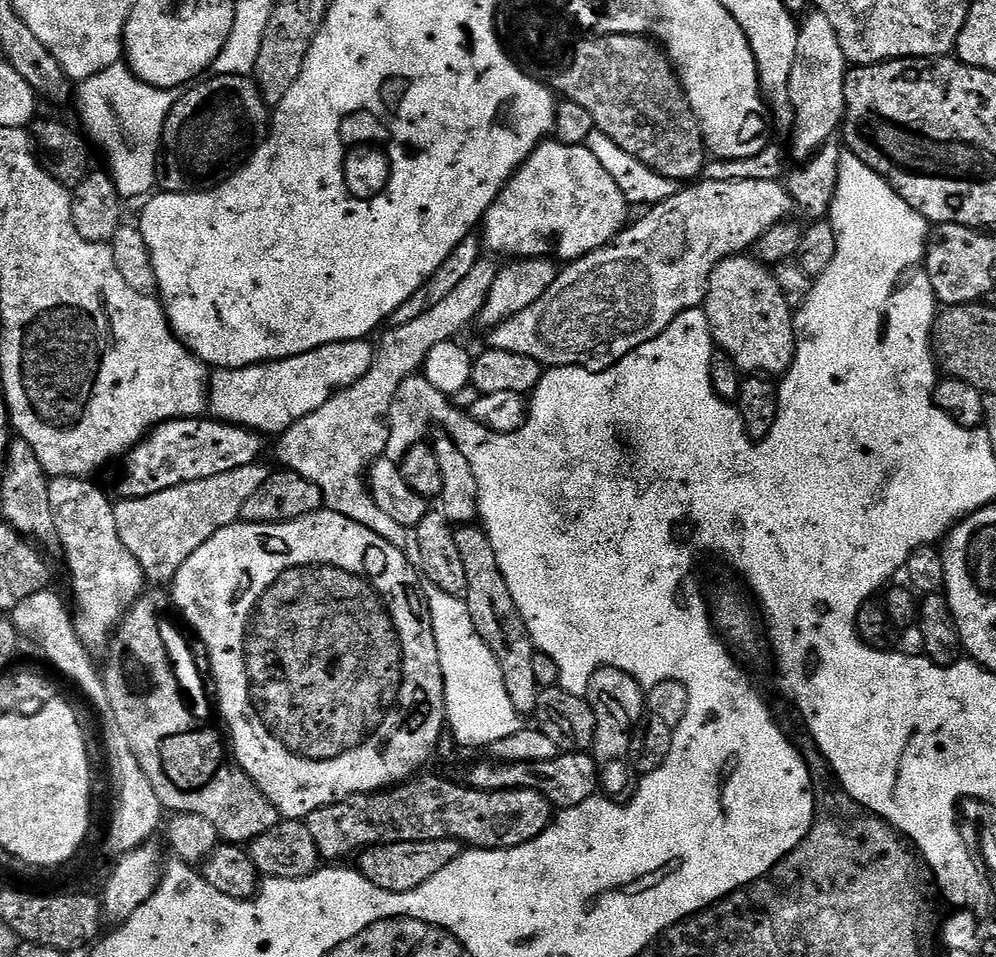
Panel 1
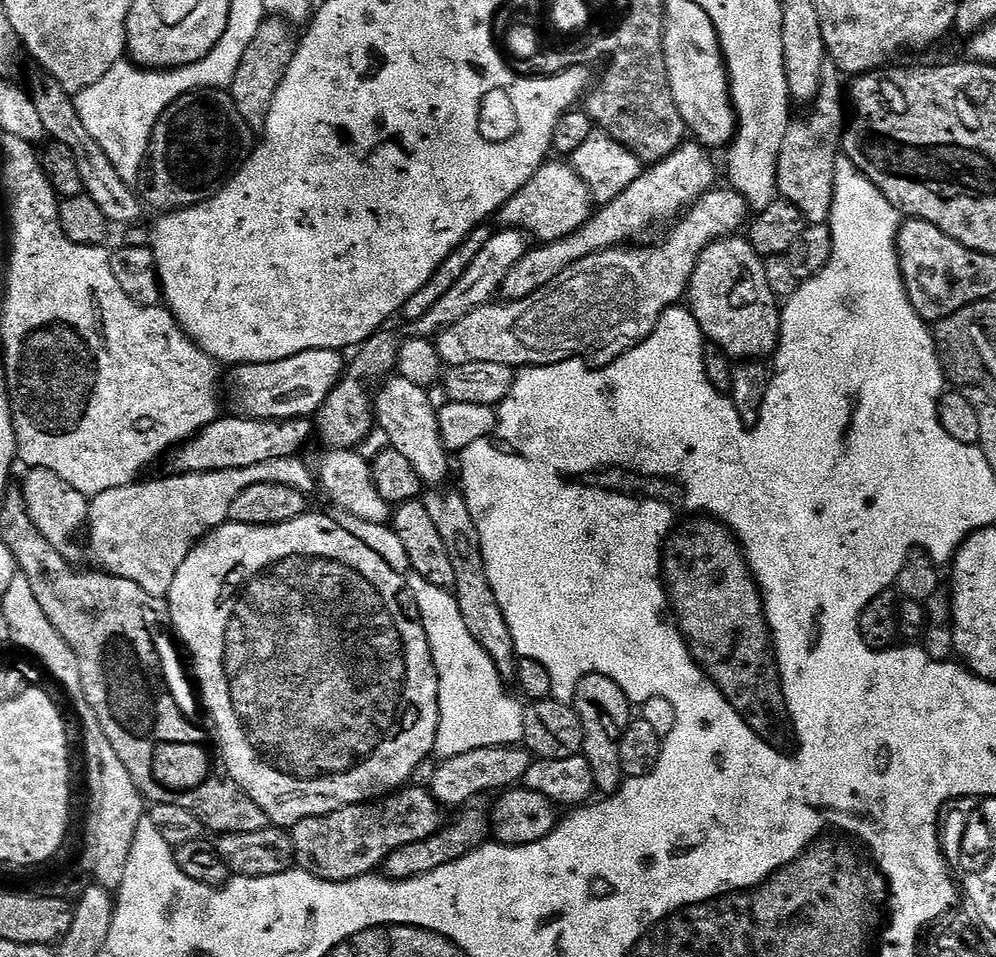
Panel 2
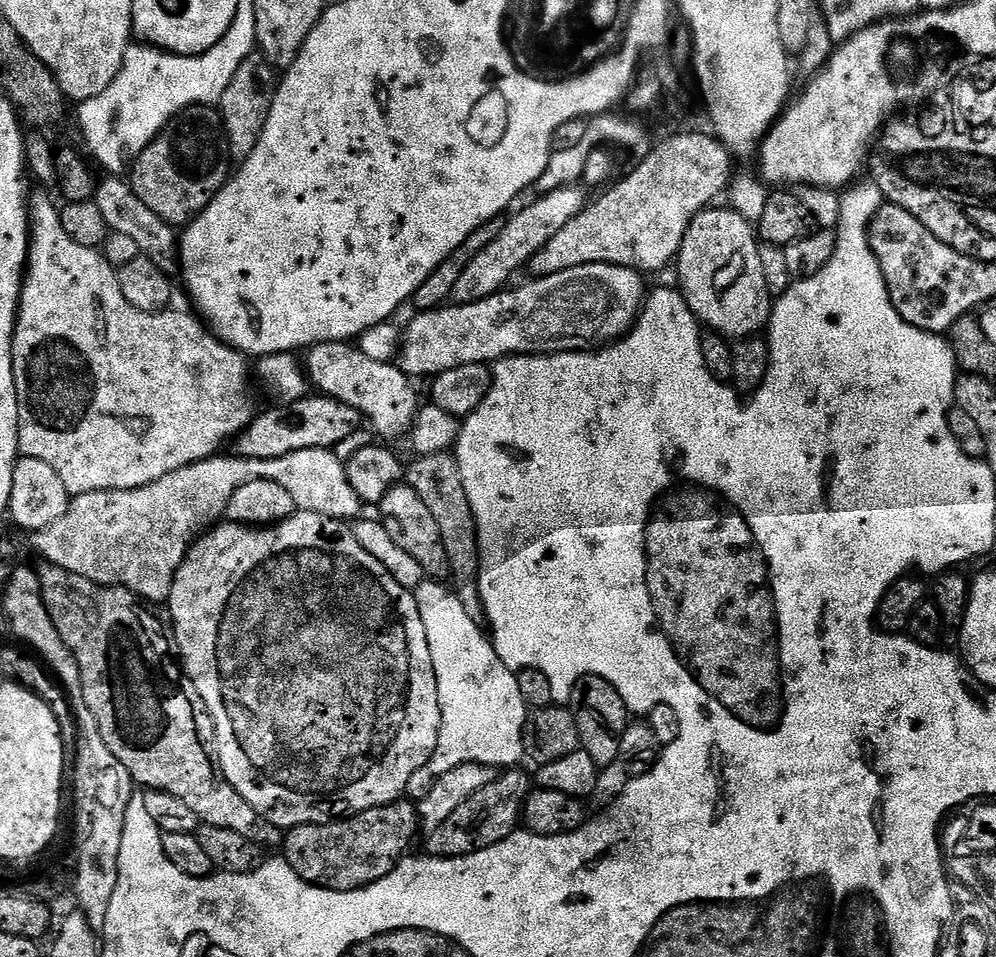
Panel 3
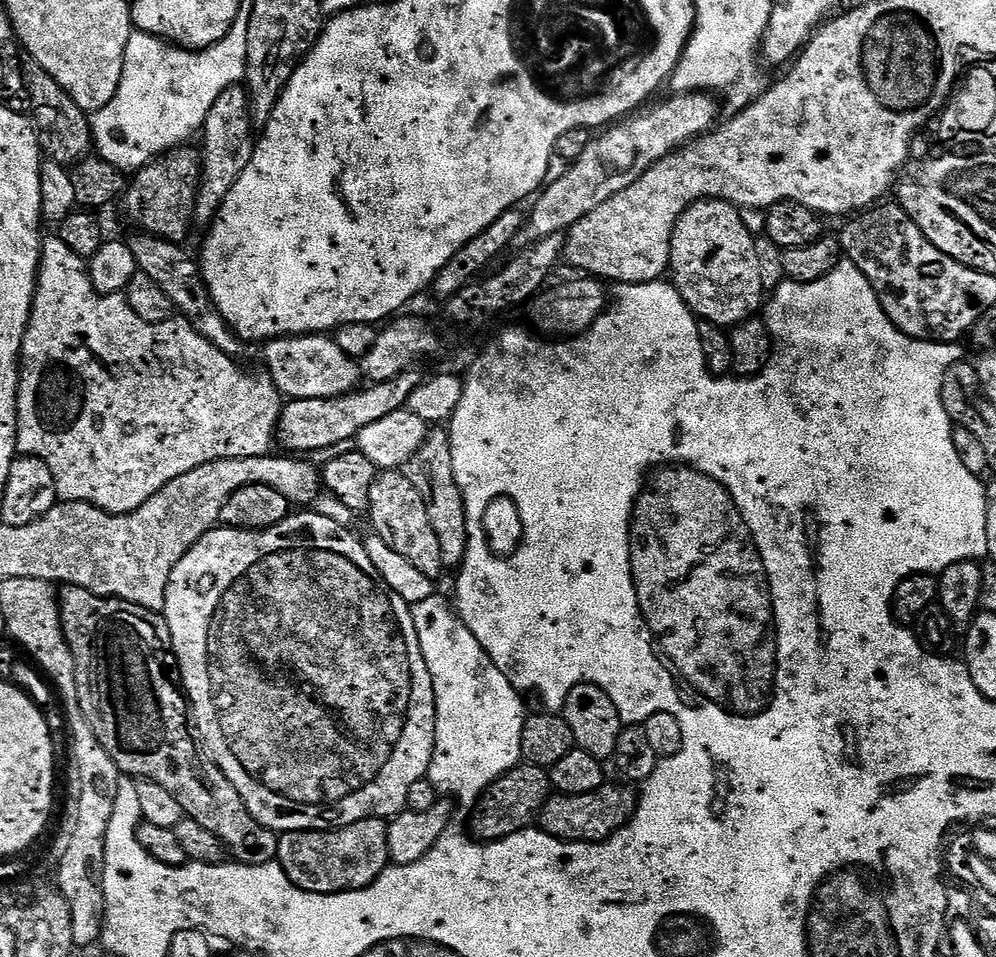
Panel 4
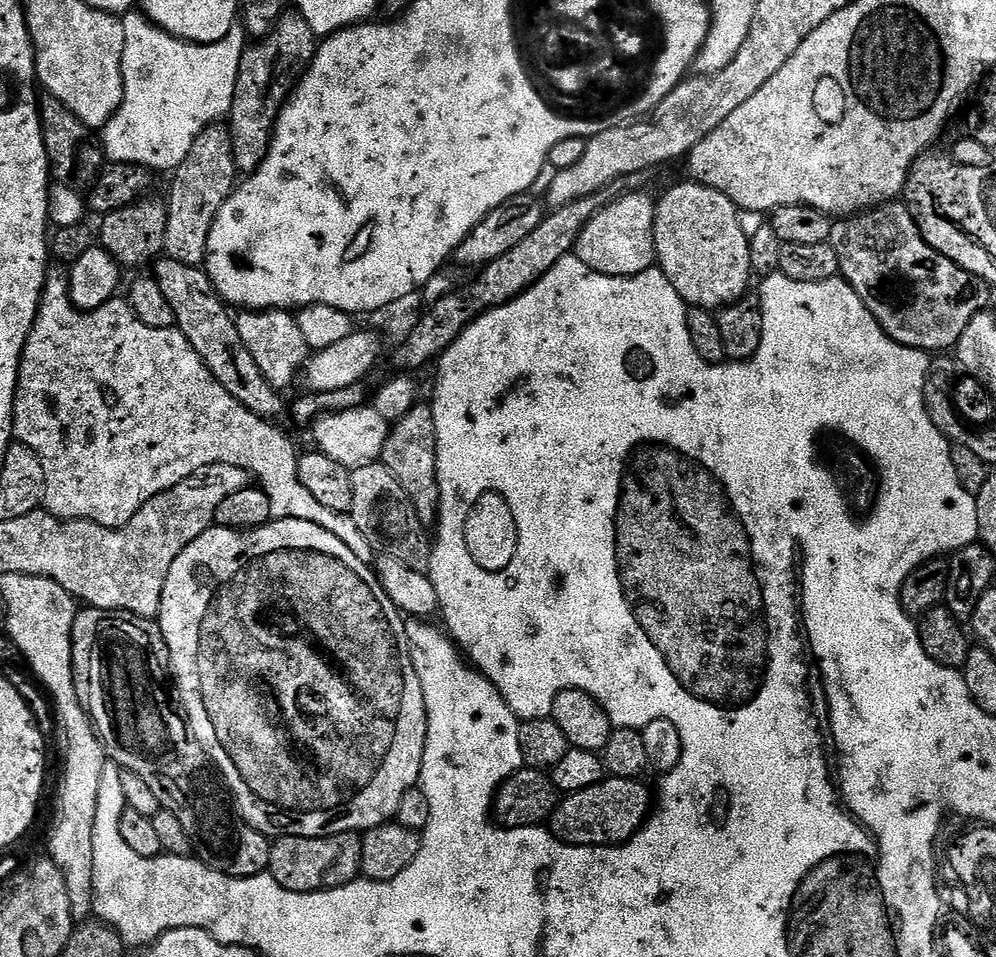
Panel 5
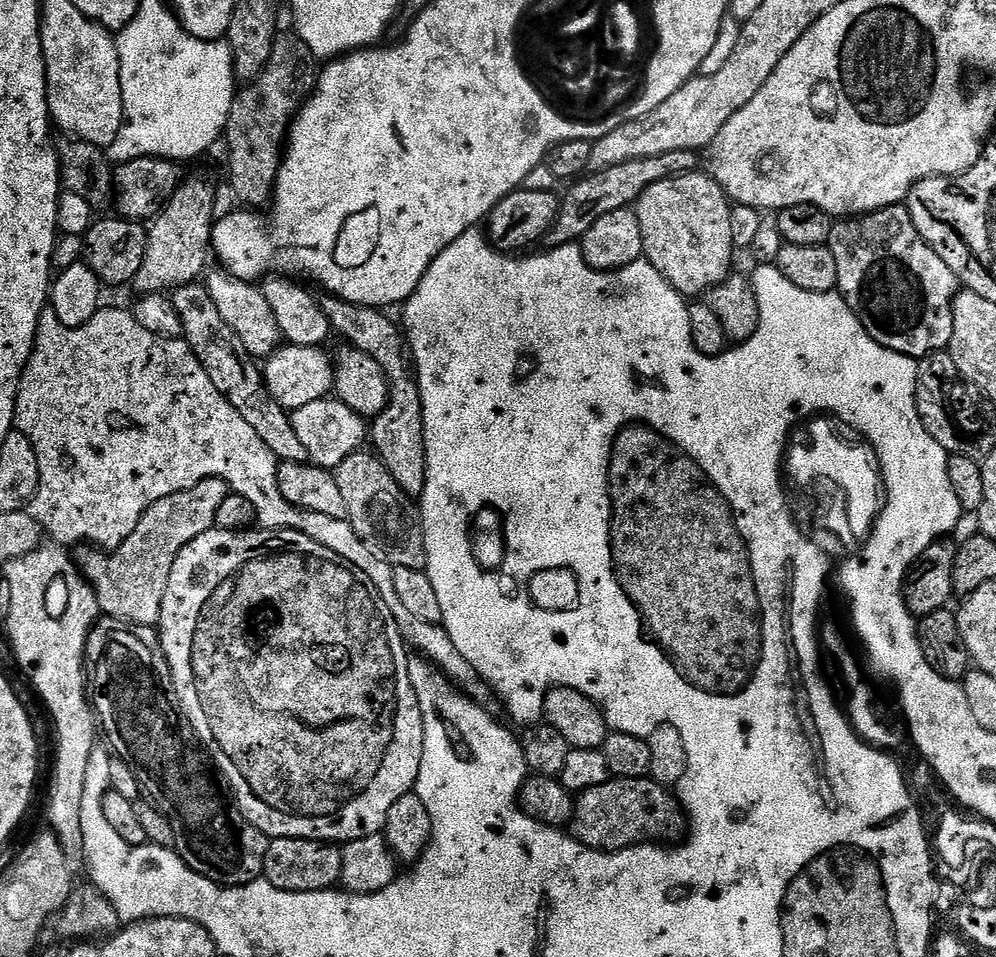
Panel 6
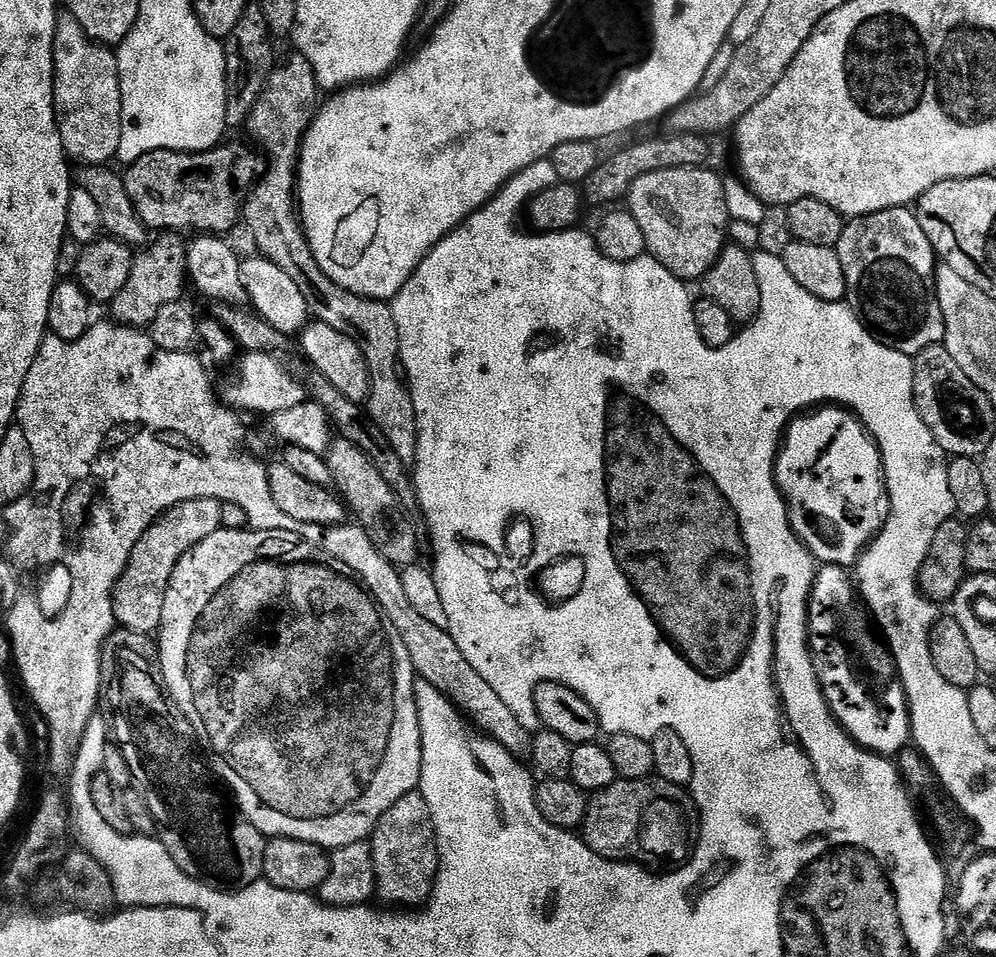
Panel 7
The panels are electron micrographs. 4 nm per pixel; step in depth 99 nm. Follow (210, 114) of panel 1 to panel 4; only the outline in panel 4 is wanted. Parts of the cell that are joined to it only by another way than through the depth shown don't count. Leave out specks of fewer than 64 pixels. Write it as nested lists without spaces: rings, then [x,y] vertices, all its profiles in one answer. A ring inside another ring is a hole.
[[[181,146],[171,148],[163,156],[157,156],[149,164],[135,173],[136,181],[127,185],[126,191],[122,197],[122,205],[128,211],[128,216],[137,224],[144,228],[145,233],[153,234],[158,238],[165,240],[183,241],[184,235],[188,232],[188,223],[191,225],[194,220],[194,198],[200,195],[200,177],[202,175],[202,156],[199,151],[188,148],[192,146]]]

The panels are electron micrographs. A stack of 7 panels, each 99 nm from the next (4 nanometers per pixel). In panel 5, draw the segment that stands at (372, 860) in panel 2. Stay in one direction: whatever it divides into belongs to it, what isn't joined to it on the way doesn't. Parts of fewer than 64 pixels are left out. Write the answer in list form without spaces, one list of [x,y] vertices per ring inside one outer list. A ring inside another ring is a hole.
[[[351,831],[341,836],[281,836],[272,840],[268,872],[291,892],[325,892],[327,888],[341,888],[361,875],[361,837]]]

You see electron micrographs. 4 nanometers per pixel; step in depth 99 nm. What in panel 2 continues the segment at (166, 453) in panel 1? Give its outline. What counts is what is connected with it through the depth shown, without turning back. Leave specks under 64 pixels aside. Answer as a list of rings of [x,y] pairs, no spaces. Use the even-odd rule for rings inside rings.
[[[221,415],[172,449],[171,471],[176,474],[202,474],[214,470],[246,470],[246,466],[274,462],[274,458],[296,458],[301,455],[304,443],[313,436],[313,421],[302,416],[293,420],[249,420],[247,416]]]

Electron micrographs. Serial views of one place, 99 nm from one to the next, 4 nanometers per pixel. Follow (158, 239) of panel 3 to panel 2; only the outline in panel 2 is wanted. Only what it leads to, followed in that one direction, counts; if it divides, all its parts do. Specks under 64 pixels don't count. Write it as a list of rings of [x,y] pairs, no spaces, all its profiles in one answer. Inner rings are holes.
[[[36,70],[36,73],[26,83],[26,91],[31,96],[39,118],[45,126],[45,134],[49,141],[57,140],[62,146],[68,147],[70,154],[74,154],[74,162],[78,162],[78,174],[82,174],[83,195],[89,196],[98,205],[102,213],[108,219],[109,225],[124,224],[123,226],[136,226],[146,213],[145,205],[141,197],[132,189],[133,185],[124,180],[114,170],[114,162],[106,158],[106,150],[94,142],[90,130],[82,123],[82,118],[76,109],[76,101],[73,93],[65,90],[58,78],[51,76],[49,72]]]

